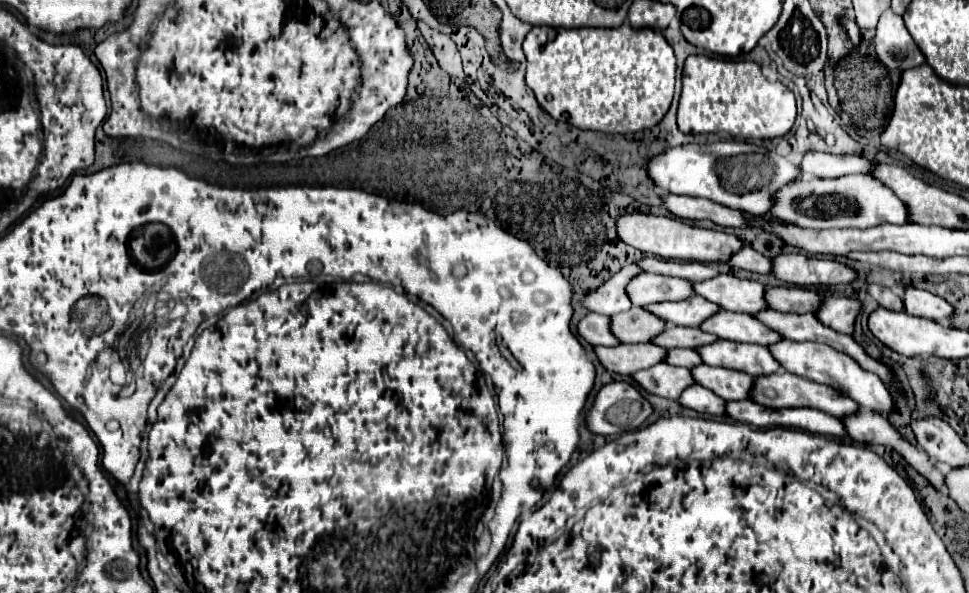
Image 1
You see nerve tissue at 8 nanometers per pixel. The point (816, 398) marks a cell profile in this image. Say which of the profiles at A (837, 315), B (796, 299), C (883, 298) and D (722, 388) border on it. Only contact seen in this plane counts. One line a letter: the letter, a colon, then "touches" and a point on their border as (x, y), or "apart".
A: apart
B: apart
C: apart
D: touches (752, 388)

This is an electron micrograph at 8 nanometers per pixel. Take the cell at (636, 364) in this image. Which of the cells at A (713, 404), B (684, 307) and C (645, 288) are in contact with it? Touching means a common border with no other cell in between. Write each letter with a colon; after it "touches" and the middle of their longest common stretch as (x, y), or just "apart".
A: apart
B: apart
C: apart

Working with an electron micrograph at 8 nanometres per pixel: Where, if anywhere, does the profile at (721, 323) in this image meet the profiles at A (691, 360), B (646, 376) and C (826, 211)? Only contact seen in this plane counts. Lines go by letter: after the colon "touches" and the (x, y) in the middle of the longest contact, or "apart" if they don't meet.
A: apart
B: apart
C: apart

